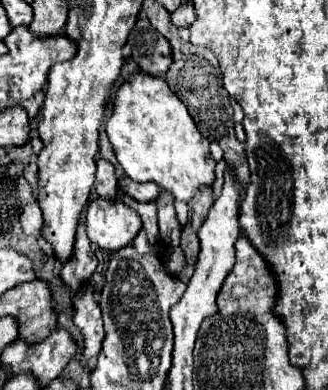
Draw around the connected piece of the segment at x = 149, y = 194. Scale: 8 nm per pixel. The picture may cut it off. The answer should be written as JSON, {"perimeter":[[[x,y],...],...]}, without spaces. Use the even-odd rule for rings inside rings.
{"perimeter":[[[122,178],[120,180],[120,190],[134,198],[136,202],[140,204],[148,204],[148,202],[156,202],[158,194],[160,194],[160,188],[154,184],[154,182],[144,182],[144,184],[138,184],[138,182],[132,182],[130,178]]]}

